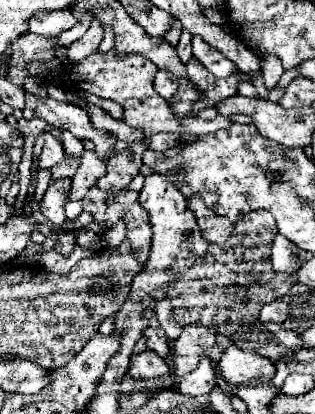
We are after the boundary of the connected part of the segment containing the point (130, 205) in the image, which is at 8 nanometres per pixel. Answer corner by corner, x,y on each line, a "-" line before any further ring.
92,186
88,190
88,194
82,200
84,210
90,212
94,216
94,224
104,226
102,232
106,232
108,228
112,228
116,222
124,220
126,222
126,238
132,244
132,254
136,256
136,260
146,262
148,260
148,252
150,252
150,238
152,238
152,226
148,224
148,214
142,210
140,202
138,202
138,192
134,190
120,190
120,192
104,192
98,186

